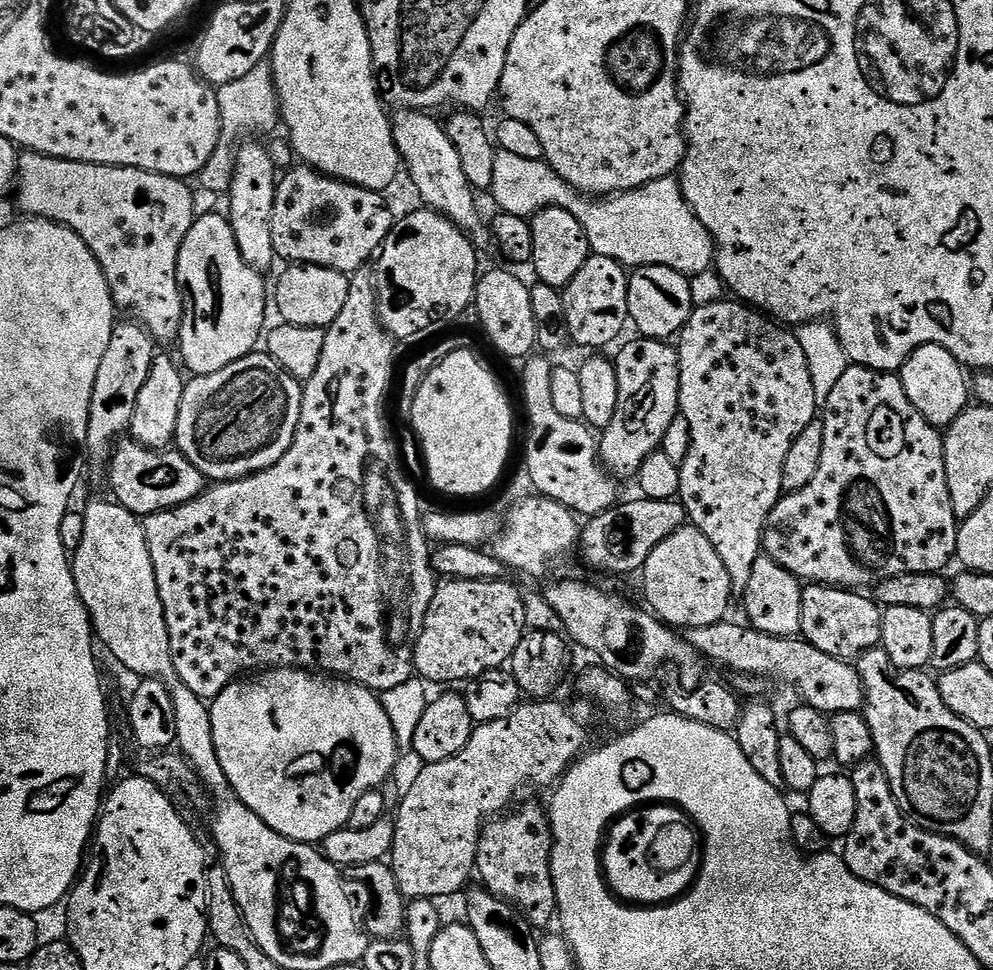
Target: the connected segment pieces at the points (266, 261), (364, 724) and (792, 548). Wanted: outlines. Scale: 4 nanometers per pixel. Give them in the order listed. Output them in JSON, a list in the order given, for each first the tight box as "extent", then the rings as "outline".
[{"extent":[226,142,278,274],"outline":[[[252,142],[241,143],[236,153],[236,162],[233,166],[233,182],[232,185],[229,186],[229,190],[226,193],[226,200],[228,200],[228,209],[226,209],[226,215],[228,221],[232,223],[234,238],[238,242],[238,250],[242,254],[242,258],[245,260],[245,262],[248,263],[251,268],[255,270],[255,272],[259,272],[261,274],[268,274],[268,271],[270,271],[272,268],[272,263],[277,263],[278,260],[276,251],[274,250],[274,222],[272,221],[272,219],[274,218],[274,198],[276,197],[276,185],[278,183],[278,169],[276,168],[271,158],[268,156],[268,149],[263,143],[261,143],[261,145],[248,143]]]},{"extent":[210,668,396,845],"outline":[[[269,668],[263,674],[233,680],[230,686],[226,686],[226,690],[222,690],[222,694],[218,694],[216,699],[211,701],[210,711],[214,726],[214,750],[218,750],[218,762],[222,762],[222,770],[238,798],[246,802],[246,806],[250,806],[250,810],[254,810],[254,814],[258,814],[258,818],[266,822],[266,826],[303,844],[319,845],[327,836],[345,827],[350,816],[354,814],[354,804],[358,802],[358,798],[362,798],[362,794],[367,792],[383,789],[383,784],[391,778],[392,771],[396,768],[396,735],[394,726],[390,726],[390,718],[386,718],[380,696],[350,680],[302,668]]]},{"extent":[763,366,958,590],"outline":[[[849,366],[842,374],[842,378],[838,378],[838,386],[830,390],[830,398],[823,401],[822,423],[824,437],[822,462],[818,466],[818,474],[814,474],[810,486],[802,486],[802,490],[781,495],[764,527],[763,551],[766,555],[779,562],[786,570],[790,570],[790,574],[794,574],[801,582],[826,584],[849,590],[868,590],[881,584],[886,578],[894,578],[898,574],[943,573],[945,571],[943,568],[948,563],[953,563],[958,542],[958,521],[954,514],[954,506],[950,506],[950,486],[946,486],[944,437],[926,422],[926,418],[922,418],[922,414],[918,414],[918,410],[914,410],[910,398],[906,398],[906,390],[899,375],[876,372],[872,368]]]}]

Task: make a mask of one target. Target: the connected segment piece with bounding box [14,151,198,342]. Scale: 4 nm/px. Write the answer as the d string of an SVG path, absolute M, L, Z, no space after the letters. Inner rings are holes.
M25 151L20 156L14 201L24 211L21 213L25 217L52 220L74 230L74 234L90 246L94 258L98 258L117 309L124 311L125 308L132 315L129 317L143 326L153 340L175 341L184 317L184 294L176 277L178 250L182 250L182 242L198 215L192 192L184 184L187 183L178 176L163 176L137 168L74 162Z

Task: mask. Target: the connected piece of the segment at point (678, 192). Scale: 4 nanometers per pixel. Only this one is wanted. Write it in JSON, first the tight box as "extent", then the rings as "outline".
{"extent":[490,151,716,278],"outline":[[[497,151],[490,195],[496,199],[500,212],[509,212],[525,218],[535,216],[544,208],[570,210],[570,214],[578,218],[582,230],[586,230],[589,249],[602,258],[614,258],[614,262],[624,265],[629,270],[642,266],[670,266],[670,270],[678,270],[678,274],[691,278],[709,271],[716,259],[716,245],[712,235],[706,230],[706,226],[702,226],[702,222],[698,222],[698,218],[685,202],[679,179],[675,175],[658,178],[629,192],[617,192],[615,196],[589,198],[583,195],[579,188],[571,188],[544,160],[518,158],[509,152]]]}

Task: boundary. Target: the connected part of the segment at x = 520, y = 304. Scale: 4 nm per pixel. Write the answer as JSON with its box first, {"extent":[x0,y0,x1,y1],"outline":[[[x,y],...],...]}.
{"extent":[474,268,537,361],"outline":[[[500,268],[486,273],[485,276],[483,273],[476,282],[474,313],[480,319],[489,342],[502,355],[509,356],[512,360],[523,361],[531,357],[532,348],[537,347],[534,309],[530,306],[531,293],[532,289],[527,283],[524,285],[514,273],[503,272]]]}

